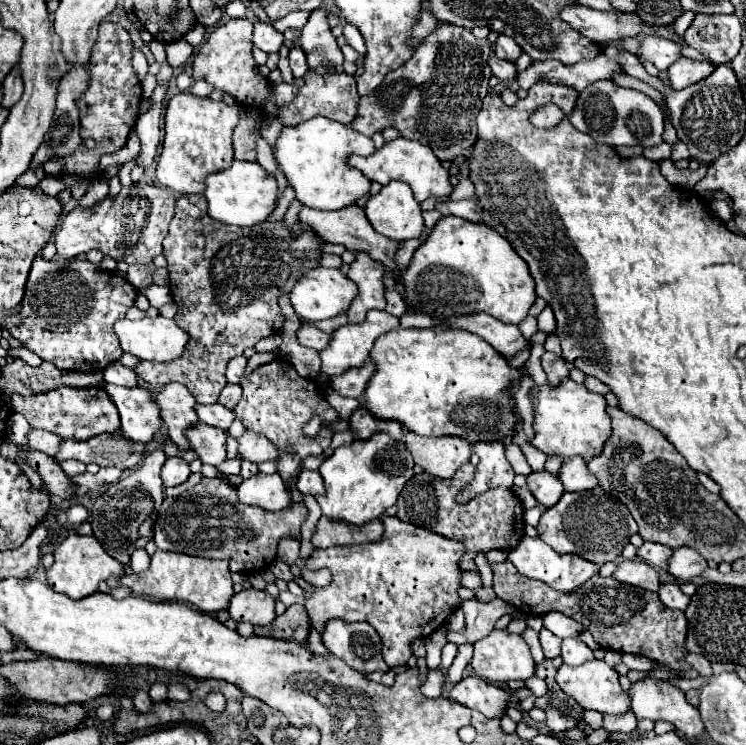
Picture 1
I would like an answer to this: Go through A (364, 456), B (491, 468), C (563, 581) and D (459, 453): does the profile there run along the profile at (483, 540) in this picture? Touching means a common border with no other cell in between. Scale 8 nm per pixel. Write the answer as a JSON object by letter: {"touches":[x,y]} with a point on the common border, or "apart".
{"A":{"touches":[402,488]},"B":{"touches":[478,492]},"C":{"touches":[517,544]},"D":{"touches":[445,478]}}

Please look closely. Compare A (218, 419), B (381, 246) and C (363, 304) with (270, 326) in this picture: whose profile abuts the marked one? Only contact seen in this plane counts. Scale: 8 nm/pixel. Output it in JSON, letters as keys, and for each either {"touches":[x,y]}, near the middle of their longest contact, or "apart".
{"A":{"touches":[205,403]},"B":{"touches":[311,228]},"C":"apart"}

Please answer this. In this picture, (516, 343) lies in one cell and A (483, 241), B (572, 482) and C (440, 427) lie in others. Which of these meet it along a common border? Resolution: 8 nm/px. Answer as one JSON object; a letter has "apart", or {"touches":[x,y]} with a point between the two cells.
{"A":{"touches":[481,312]},"B":"apart","C":{"touches":[482,339]}}

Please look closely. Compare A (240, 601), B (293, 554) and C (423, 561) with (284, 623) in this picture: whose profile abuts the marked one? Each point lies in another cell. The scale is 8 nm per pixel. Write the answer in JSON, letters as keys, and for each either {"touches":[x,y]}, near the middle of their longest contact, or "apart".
{"A":{"touches":[266,624]},"B":"apart","C":{"touches":[308,615]}}

